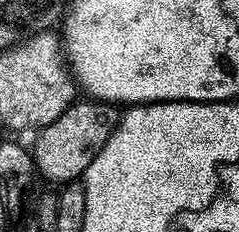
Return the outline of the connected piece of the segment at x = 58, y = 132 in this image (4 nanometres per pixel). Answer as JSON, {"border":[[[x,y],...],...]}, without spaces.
{"border":[[[93,99],[75,100],[66,108],[64,115],[60,115],[60,119],[37,130],[35,137],[38,138],[32,144],[35,170],[50,181],[77,182],[86,172],[88,163],[92,163],[92,159],[100,155],[104,143],[108,143],[119,116],[119,110],[109,103],[99,103]]]}

